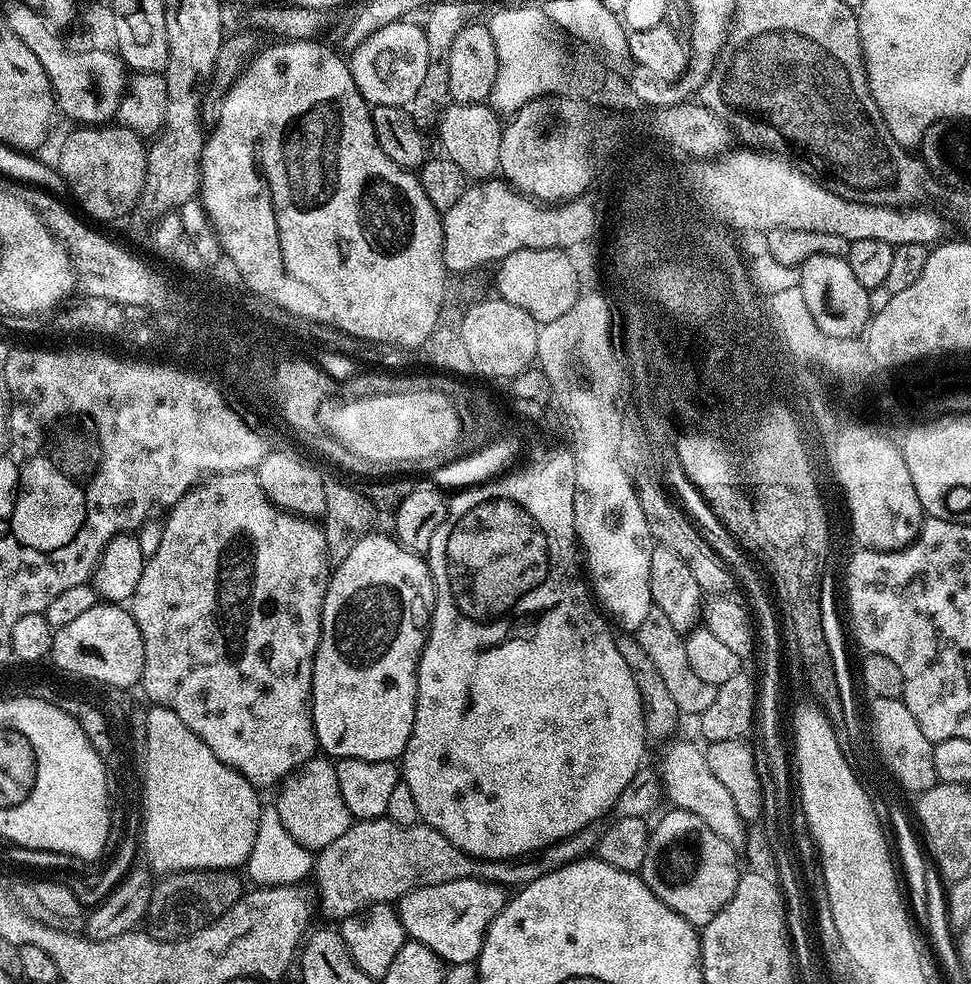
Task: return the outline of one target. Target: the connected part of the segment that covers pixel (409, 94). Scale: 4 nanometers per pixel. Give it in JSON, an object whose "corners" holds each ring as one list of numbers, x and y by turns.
{"corners":[[408,18,395,20,390,26,382,26,377,32,371,32,368,36,359,41,360,45,350,56,350,67,352,77,362,94,362,98,368,101,369,105,375,106,407,106,422,86,422,78,426,75,426,34,419,23,411,24,413,21]]}

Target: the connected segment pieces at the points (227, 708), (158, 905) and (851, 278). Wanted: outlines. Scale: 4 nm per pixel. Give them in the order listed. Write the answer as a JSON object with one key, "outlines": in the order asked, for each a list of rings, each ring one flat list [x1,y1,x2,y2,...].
{"outlines":[[[252,470,222,472,201,479,189,488,178,503,171,505,169,512,172,513,168,520,163,521,162,540,158,550,145,559,142,578,138,578,138,590,134,590,130,601,130,611,142,634,144,647,144,665,139,687,144,688,155,707,178,714,178,718,182,718,182,722,186,722,186,726,194,730,194,734,198,734,198,738,202,738,202,742,206,742,210,750,214,750,221,762,236,772,241,772,257,789,265,790,271,784,279,785,285,776,301,768,318,752,312,721,312,663,320,641,320,619,330,579,328,543,324,537,324,529,315,519,287,512,274,504,262,490,256,480,256,473]],[[199,868,193,872,169,872,157,879,148,903,146,931,159,940,187,940,197,935,240,901,242,887,236,875,232,870]],[[818,255,806,258,806,262,799,267,799,274,806,307,819,330,831,338,852,342,856,335,857,339,867,329,874,304,868,301,869,289,858,282,845,257]]]}

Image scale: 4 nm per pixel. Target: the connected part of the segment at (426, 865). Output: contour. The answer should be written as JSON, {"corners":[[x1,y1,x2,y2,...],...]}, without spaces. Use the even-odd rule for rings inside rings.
{"corners":[[387,818,362,820,352,823,342,838,334,838,330,846,319,849,314,860,316,892,320,895,321,910,332,922,339,922,374,904,399,901,400,897,413,892,415,888,442,886,442,882,485,880,508,890,516,890,562,866,587,857,590,852,588,835,587,831,582,831,512,860,477,860,458,850,450,838,438,834,438,830,429,828,423,822,414,826,398,826]]}

